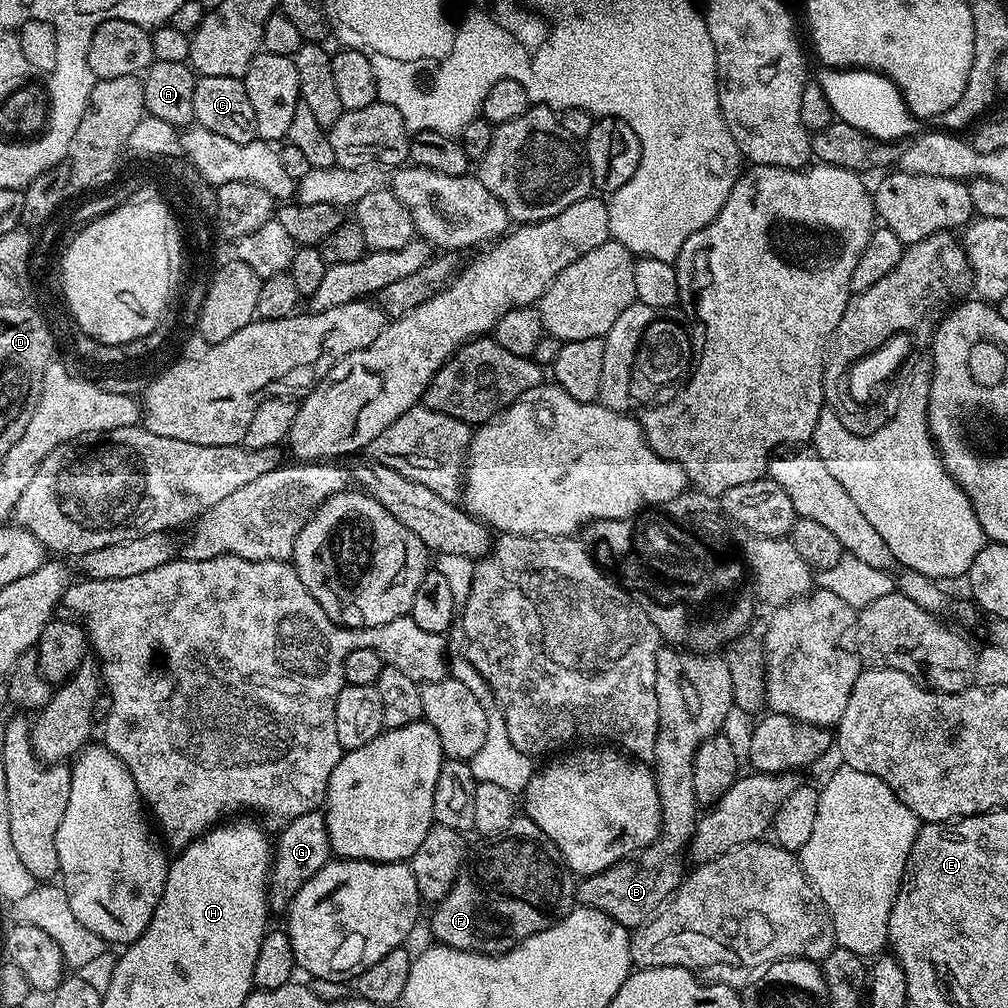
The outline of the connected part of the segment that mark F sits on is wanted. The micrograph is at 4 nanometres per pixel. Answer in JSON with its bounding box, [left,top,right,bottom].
[432,814,577,956]

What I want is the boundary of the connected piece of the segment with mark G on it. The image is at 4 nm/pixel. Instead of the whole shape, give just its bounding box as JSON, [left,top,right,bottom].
[268,811,333,913]

